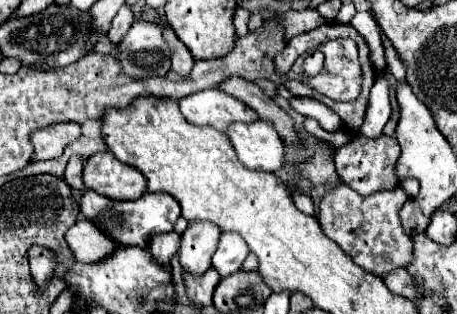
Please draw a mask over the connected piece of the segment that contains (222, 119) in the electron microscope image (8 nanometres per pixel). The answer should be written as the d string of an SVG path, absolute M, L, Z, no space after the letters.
M217 88L195 92L187 98L179 100L183 116L197 126L215 126L217 130L225 132L233 122L251 124L257 120L257 114L247 108L237 98L223 94Z

